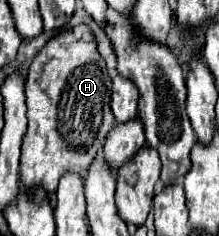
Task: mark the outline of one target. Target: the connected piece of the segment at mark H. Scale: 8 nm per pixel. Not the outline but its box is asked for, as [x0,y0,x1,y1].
[20,24,114,204]

